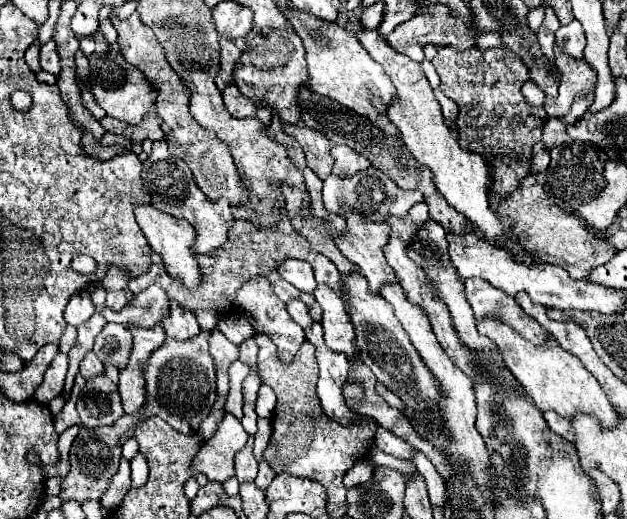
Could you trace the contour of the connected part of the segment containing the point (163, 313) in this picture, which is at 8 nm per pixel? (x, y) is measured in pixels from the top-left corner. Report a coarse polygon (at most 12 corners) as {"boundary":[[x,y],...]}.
{"boundary":[[159,285],[135,295],[121,313],[101,308],[106,321],[153,329],[167,317]]}

